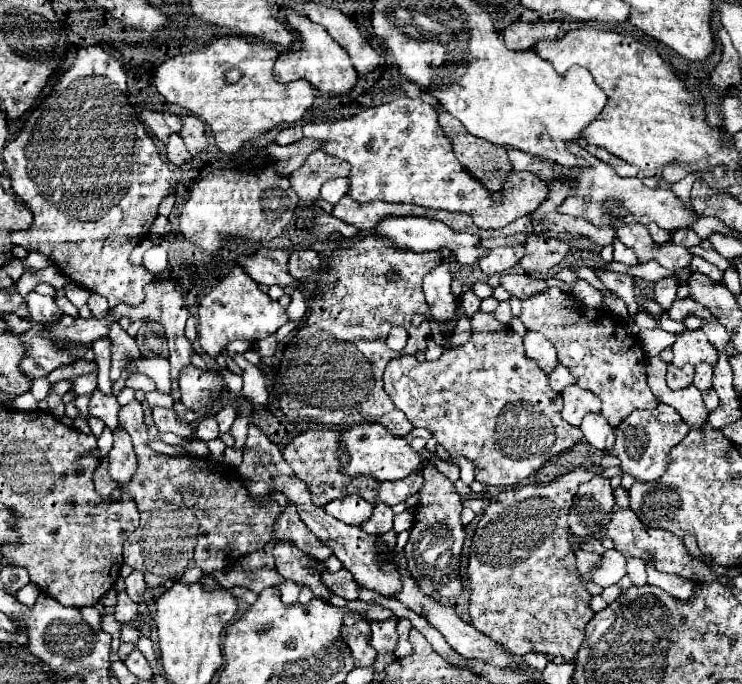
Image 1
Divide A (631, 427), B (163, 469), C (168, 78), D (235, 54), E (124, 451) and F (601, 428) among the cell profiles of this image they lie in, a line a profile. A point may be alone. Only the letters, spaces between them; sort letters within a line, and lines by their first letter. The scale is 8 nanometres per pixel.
A
B
C D
E
F

